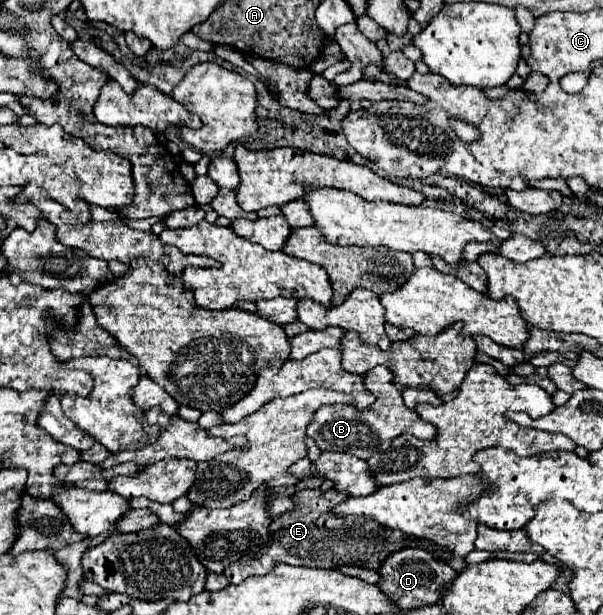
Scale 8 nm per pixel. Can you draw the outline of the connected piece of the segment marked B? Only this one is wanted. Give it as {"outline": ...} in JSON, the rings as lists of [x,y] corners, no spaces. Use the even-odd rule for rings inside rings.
{"outline":[[[377,365],[375,369],[367,371],[363,375],[363,381],[367,385],[367,391],[377,397],[377,401],[367,407],[367,409],[355,409],[351,405],[323,405],[315,411],[315,417],[311,419],[311,425],[307,425],[307,437],[315,439],[315,443],[323,451],[343,451],[351,453],[359,459],[367,459],[373,453],[379,453],[389,447],[393,437],[399,437],[403,433],[421,437],[421,439],[431,439],[435,435],[435,427],[423,421],[413,409],[409,409],[403,399],[401,391],[393,383],[393,373],[391,369]]]}

